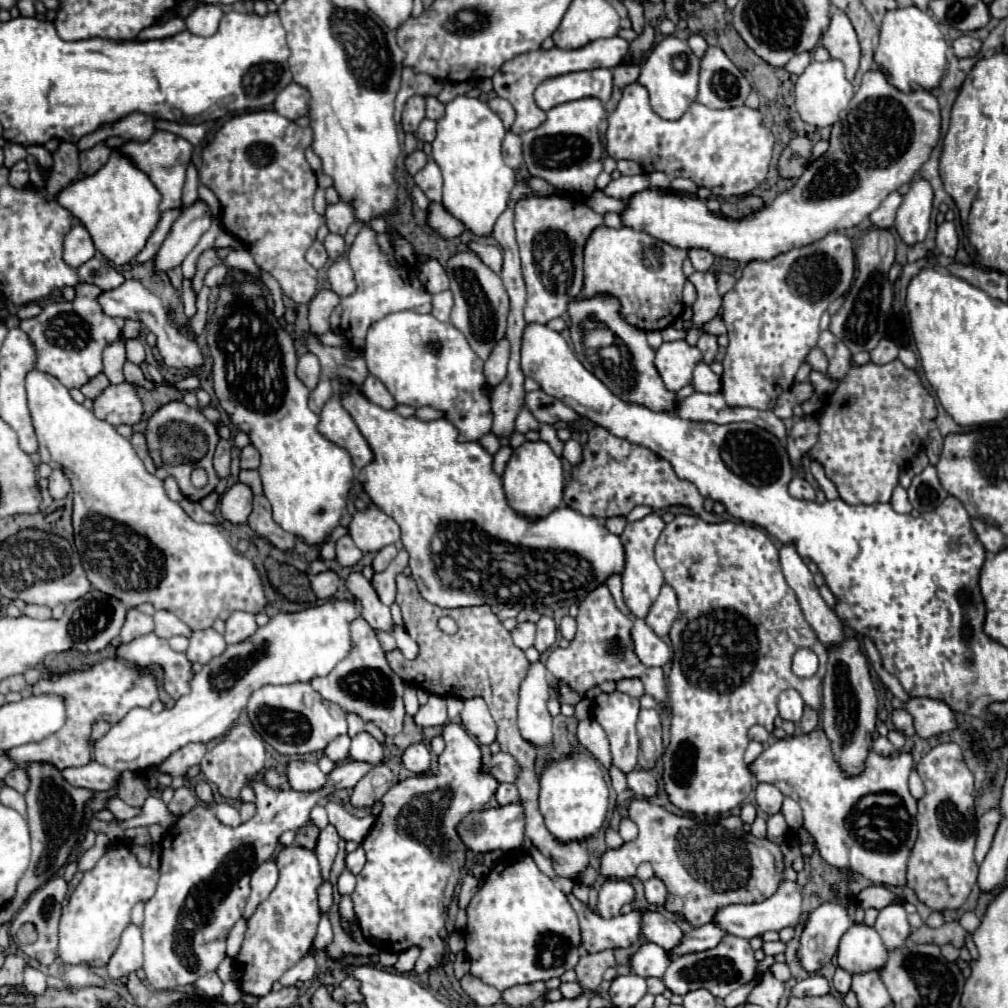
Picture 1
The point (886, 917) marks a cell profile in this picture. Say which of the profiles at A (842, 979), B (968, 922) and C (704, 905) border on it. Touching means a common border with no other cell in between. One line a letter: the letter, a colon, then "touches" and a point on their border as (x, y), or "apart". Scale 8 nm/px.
A: apart
B: apart
C: apart

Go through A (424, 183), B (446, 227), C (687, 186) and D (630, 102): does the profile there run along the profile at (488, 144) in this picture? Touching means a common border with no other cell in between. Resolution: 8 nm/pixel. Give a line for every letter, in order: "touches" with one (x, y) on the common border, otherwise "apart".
A: touches (441, 175)
B: touches (453, 215)
C: apart
D: apart

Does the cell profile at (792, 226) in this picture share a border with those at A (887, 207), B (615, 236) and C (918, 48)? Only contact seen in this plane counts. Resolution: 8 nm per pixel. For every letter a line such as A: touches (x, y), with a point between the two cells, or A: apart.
A: touches (879, 203)
B: touches (655, 237)
C: touches (897, 87)

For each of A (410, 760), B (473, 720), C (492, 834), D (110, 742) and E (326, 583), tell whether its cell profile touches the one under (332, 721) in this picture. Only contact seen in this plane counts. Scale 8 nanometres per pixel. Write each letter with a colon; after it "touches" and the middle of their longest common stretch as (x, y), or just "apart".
A: apart
B: apart
C: apart
D: touches (271, 684)
E: apart

